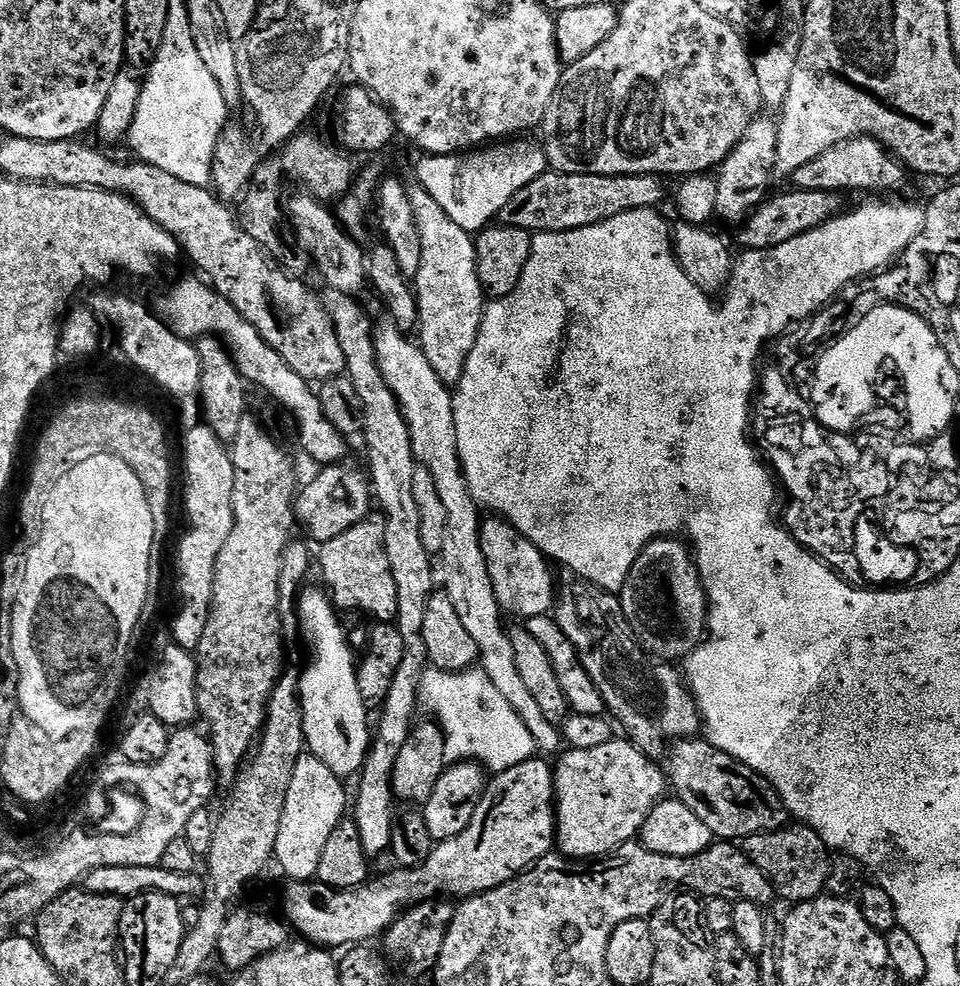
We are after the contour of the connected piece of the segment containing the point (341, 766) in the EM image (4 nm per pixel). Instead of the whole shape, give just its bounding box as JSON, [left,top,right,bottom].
[298,587,370,777]

